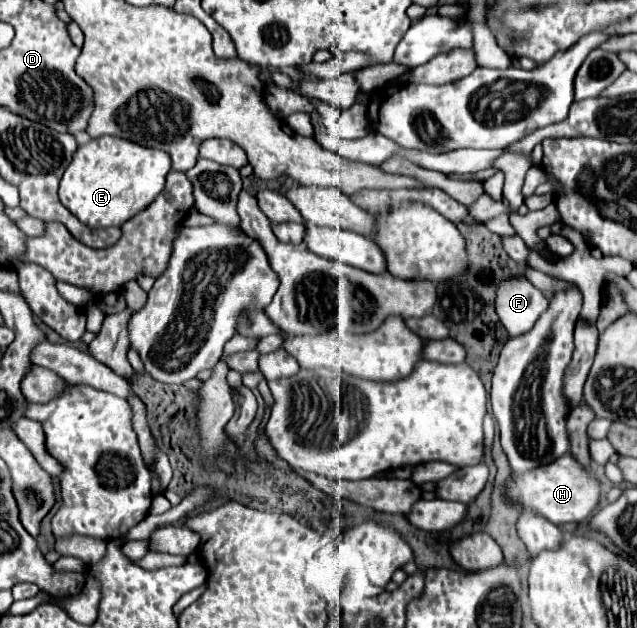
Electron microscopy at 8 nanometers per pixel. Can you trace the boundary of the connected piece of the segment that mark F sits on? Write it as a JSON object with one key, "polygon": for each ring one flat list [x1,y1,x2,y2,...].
{"polygon":[[524,275,506,277,496,287,496,313,510,337,522,335,534,327,548,299]]}

